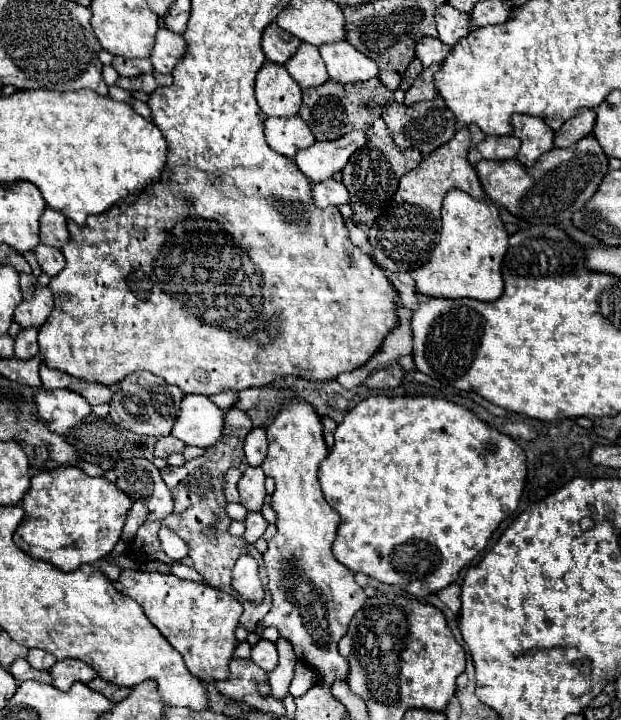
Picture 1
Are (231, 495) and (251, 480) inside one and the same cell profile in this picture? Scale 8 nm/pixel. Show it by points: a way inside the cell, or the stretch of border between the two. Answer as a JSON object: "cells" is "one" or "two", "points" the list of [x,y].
{"cells":"two","points":[[239,476],[239,482],[237,483],[237,489],[240,493],[239,503]]}

